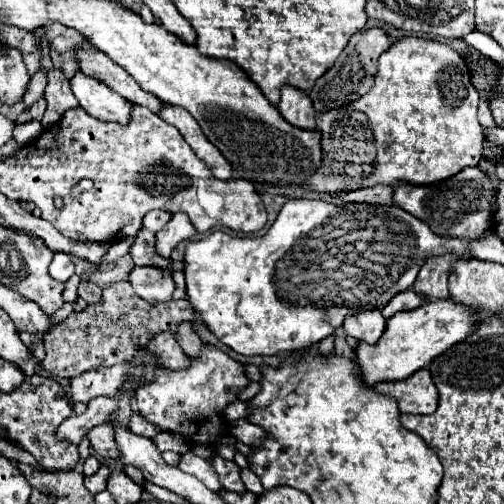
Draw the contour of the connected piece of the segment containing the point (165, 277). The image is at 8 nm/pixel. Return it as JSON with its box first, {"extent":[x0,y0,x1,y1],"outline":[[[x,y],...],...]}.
{"extent":[129,267,175,303],"outline":[[[135,267],[129,275],[129,283],[135,293],[149,303],[171,301],[175,291],[175,281],[171,279],[169,269],[159,267]]]}

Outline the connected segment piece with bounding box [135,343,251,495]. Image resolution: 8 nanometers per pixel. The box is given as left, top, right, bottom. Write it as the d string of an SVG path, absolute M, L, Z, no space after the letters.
M203 343L201 353L197 357L189 357L189 361L191 365L181 371L159 367L155 371L155 379L135 391L139 413L161 431L181 435L191 445L197 443L209 447L211 453L205 457L205 461L211 463L213 471L219 475L223 489L241 495L247 491L241 479L241 467L235 461L223 459L215 449L215 441L219 441L229 427L225 419L225 407L235 403L239 399L239 393L251 383L245 365L231 359L227 353L211 343Z

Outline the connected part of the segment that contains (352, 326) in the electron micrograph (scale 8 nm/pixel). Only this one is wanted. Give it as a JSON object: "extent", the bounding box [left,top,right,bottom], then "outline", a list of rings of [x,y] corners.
{"extent":[343,309,385,345],"outline":[[[369,309],[363,313],[349,315],[343,323],[343,329],[347,335],[351,335],[359,341],[375,345],[377,339],[381,337],[383,329],[385,329],[385,319],[383,319],[379,309]]]}

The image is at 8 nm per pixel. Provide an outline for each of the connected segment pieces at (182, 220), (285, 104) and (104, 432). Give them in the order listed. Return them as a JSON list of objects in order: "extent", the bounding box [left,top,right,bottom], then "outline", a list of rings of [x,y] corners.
[{"extent":[155,213,195,259],"outline":[[[175,213],[171,217],[171,221],[155,235],[157,237],[155,249],[157,249],[157,253],[161,257],[169,259],[171,251],[177,247],[177,243],[181,243],[181,241],[185,241],[185,239],[189,239],[193,235],[195,235],[195,229],[193,229],[189,217],[183,215],[183,213]]]},{"extent":[277,85,315,129],"outline":[[[283,85],[281,101],[279,101],[277,109],[295,127],[301,127],[301,129],[313,129],[315,127],[313,103],[311,103],[309,95],[301,89],[295,89],[291,85]]]},{"extent":[87,423,119,459],"outline":[[[111,423],[95,425],[95,429],[91,429],[91,433],[87,433],[87,439],[91,441],[91,447],[95,449],[95,453],[97,453],[97,455],[113,457],[113,459],[119,455]]]}]

